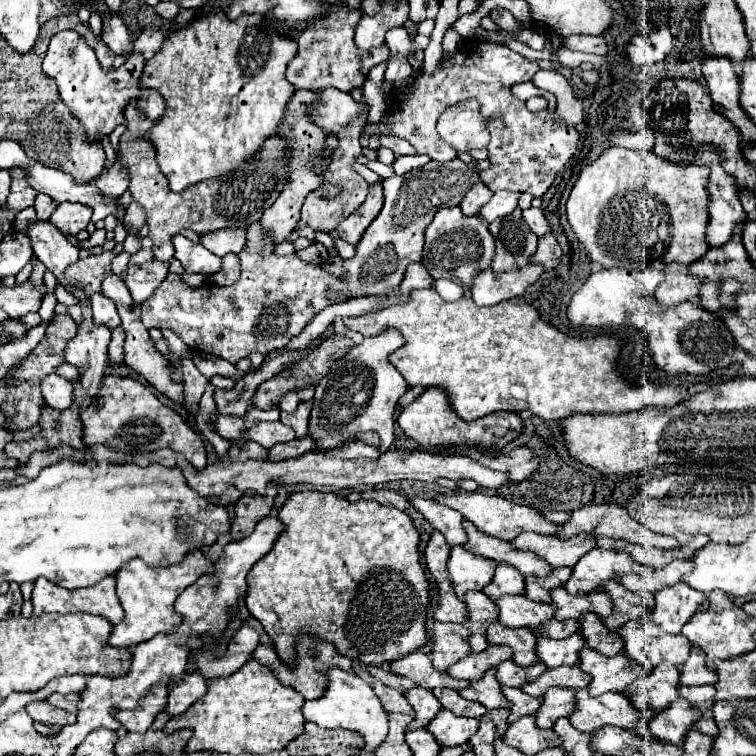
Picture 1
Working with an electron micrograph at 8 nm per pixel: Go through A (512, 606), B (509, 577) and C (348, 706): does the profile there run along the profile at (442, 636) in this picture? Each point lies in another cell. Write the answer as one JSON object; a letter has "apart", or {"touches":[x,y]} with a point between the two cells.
{"A":"apart","B":"apart","C":"apart"}

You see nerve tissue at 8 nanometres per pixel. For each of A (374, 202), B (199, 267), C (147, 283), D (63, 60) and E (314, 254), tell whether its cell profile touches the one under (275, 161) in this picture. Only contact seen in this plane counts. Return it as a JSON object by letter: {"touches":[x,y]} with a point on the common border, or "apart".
{"A":"apart","B":{"touches":[173,244]},"C":{"touches":[157,259]},"D":{"touches":[123,112]},"E":"apart"}

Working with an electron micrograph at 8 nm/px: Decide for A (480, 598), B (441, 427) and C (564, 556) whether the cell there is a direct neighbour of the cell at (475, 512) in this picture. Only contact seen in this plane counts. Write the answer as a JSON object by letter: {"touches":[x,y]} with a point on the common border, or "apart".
{"A":"apart","B":"apart","C":{"touches":[535,533]}}

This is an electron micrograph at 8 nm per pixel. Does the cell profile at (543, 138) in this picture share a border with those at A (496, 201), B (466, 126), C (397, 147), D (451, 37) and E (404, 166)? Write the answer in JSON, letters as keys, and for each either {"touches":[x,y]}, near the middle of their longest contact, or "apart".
{"A":{"touches":[507,190]},"B":{"touches":[456,106]},"C":{"touches":[403,139]},"D":{"touches":[454,51]},"E":{"touches":[424,155]}}

